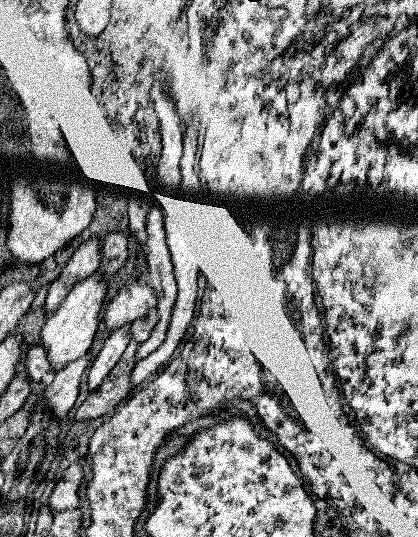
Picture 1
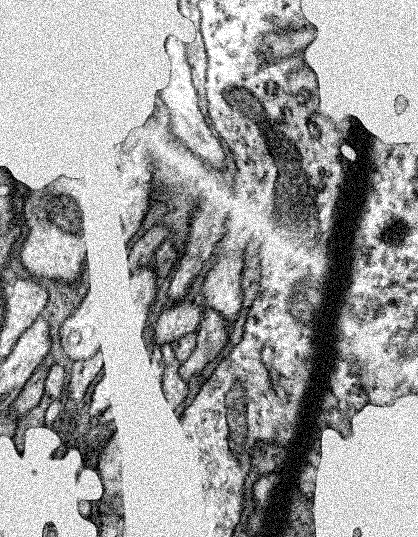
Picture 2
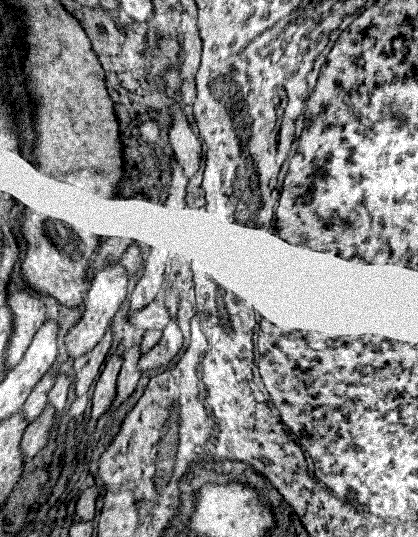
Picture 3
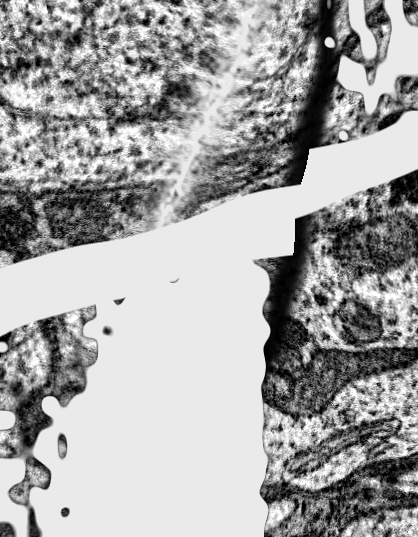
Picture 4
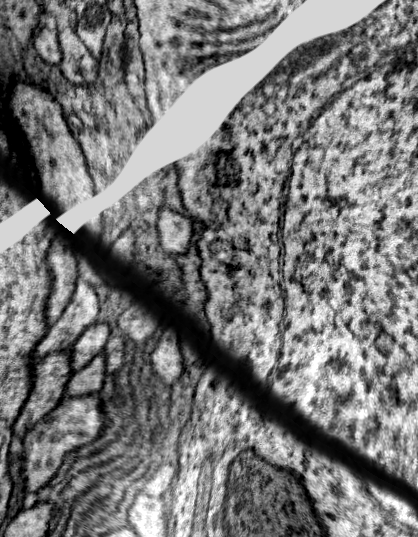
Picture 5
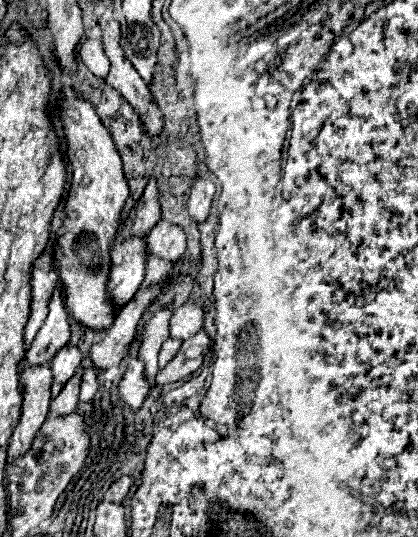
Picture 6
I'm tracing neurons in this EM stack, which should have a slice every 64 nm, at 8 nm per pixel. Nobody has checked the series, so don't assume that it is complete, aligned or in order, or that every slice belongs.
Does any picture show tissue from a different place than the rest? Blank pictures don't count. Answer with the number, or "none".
4

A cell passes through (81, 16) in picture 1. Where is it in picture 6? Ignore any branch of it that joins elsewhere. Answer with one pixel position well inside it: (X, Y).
(95, 60)

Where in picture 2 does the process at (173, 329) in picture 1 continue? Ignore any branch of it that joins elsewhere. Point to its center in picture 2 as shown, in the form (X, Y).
(224, 279)

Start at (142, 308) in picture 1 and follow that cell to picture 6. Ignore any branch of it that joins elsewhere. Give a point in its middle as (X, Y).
(187, 320)

